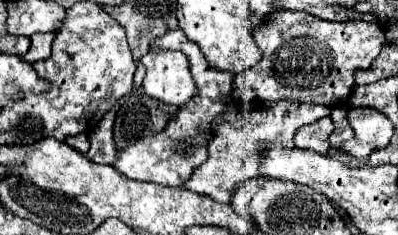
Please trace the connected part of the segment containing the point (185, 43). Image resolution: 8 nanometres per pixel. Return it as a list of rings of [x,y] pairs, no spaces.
[[[173,29],[171,33],[165,33],[163,37],[155,39],[150,44],[151,49],[183,51],[189,59],[189,71],[195,79],[197,93],[191,101],[187,101],[187,105],[183,105],[183,109],[177,109],[177,113],[167,121],[163,133],[143,137],[131,147],[123,149],[119,153],[115,169],[127,175],[129,179],[151,181],[169,187],[183,187],[185,181],[191,177],[191,173],[207,159],[207,137],[211,135],[211,125],[215,125],[215,121],[219,121],[219,117],[227,109],[227,99],[233,89],[233,75],[227,71],[211,69],[201,49],[181,29]]]

